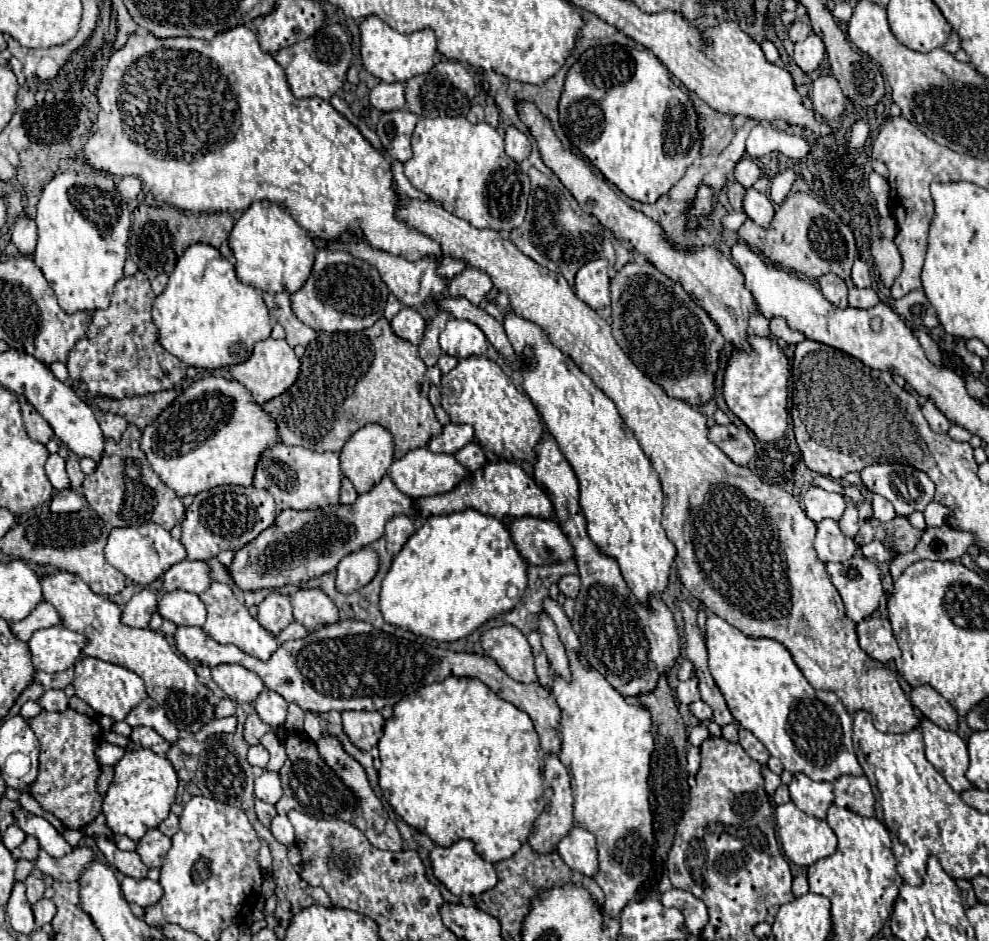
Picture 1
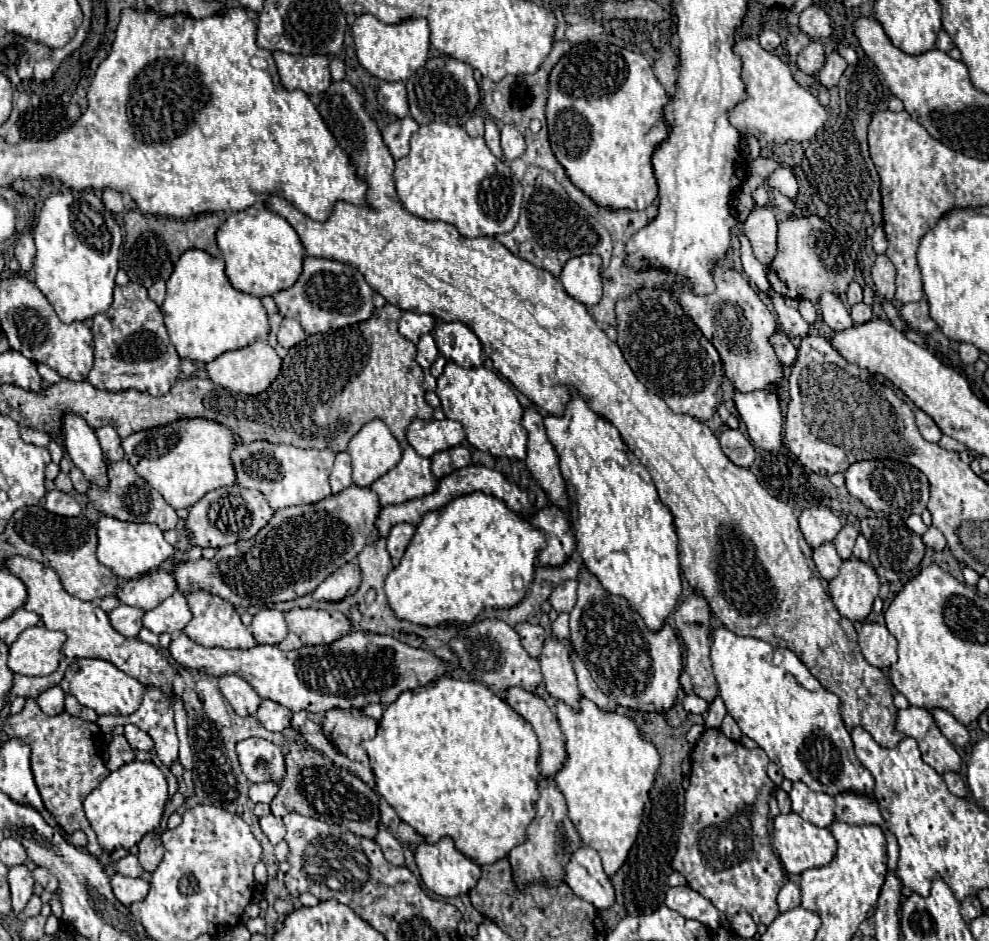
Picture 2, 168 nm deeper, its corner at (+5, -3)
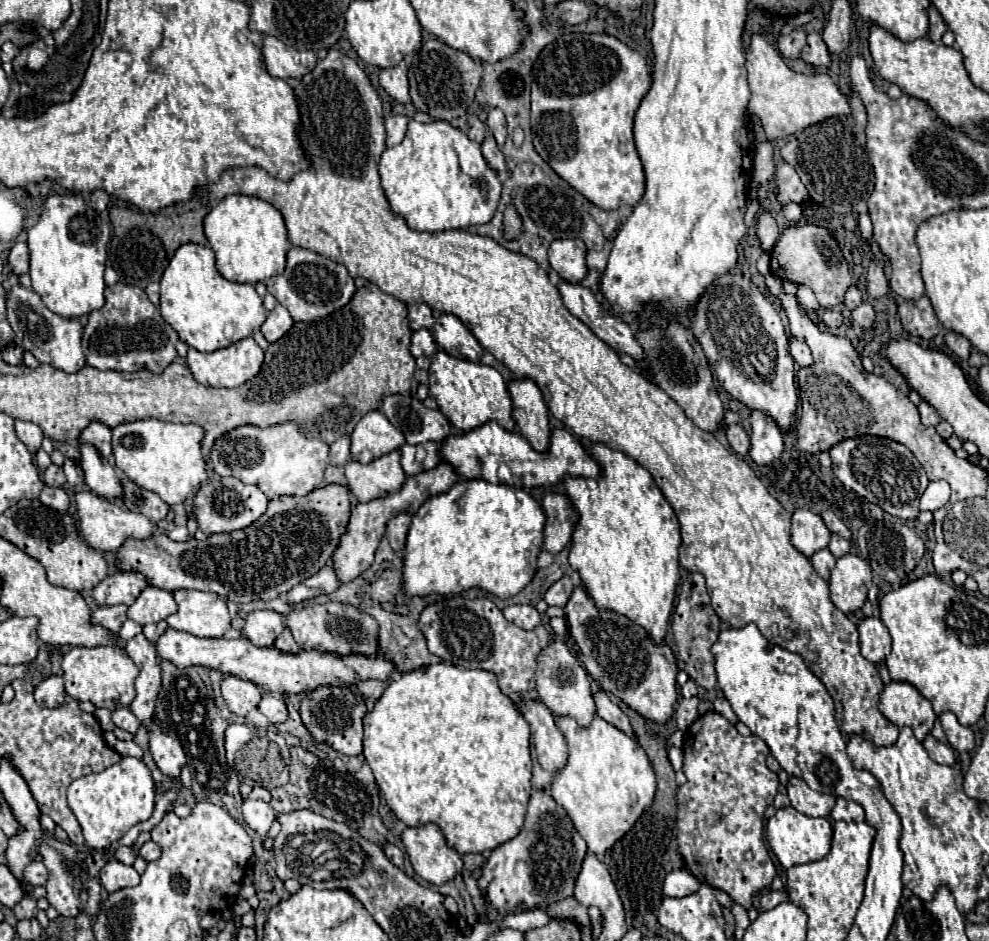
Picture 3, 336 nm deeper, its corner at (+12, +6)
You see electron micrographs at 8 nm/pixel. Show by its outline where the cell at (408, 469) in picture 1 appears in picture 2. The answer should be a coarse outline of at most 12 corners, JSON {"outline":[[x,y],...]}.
{"outline":[[411,446],[369,488],[379,504],[431,494],[429,458]]}

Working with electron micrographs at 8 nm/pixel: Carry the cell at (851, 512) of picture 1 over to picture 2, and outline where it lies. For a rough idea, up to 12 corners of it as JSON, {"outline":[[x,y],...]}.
{"outline":[[843,526],[833,540],[843,560],[851,558],[857,530]]}

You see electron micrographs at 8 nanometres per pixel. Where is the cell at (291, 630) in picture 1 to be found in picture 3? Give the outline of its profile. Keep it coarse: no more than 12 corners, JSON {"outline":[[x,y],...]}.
{"outline":[[284,629],[274,641],[274,647],[284,653],[298,653],[298,643],[292,633]]}

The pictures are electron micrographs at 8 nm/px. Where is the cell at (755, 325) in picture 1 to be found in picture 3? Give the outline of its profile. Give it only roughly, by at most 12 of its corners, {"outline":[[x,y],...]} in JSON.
{"outline":[[788,335],[790,355],[798,365],[812,365],[806,343]]}

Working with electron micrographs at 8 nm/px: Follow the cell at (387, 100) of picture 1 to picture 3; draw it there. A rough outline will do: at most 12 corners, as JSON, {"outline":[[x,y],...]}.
{"outline":[[406,63],[380,71],[382,89],[408,103]]}

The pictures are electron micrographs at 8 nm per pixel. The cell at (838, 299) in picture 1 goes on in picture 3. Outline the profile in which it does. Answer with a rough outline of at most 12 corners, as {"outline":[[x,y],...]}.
{"outline":[[826,309],[822,321],[834,329],[842,325],[842,313],[836,309]]}

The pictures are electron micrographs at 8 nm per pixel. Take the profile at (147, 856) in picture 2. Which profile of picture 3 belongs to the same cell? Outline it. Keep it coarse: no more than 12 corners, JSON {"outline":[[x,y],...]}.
{"outline":[[146,841],[138,855],[146,861],[160,857],[160,847],[154,841]]}

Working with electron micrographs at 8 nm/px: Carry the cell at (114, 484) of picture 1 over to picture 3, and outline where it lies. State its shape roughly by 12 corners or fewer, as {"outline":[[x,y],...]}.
{"outline":[[122,481],[122,503],[154,523],[170,509],[154,491]]}

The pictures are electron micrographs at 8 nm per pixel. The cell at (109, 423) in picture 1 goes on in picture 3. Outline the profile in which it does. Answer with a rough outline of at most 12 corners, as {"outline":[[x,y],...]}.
{"outline":[[98,421],[78,441],[94,445],[102,457],[112,455],[110,427]]}

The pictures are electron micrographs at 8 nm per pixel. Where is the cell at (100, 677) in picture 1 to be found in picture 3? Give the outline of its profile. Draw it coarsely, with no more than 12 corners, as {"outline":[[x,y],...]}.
{"outline":[[120,645],[70,647],[66,693],[96,707],[128,707],[138,667]]}

